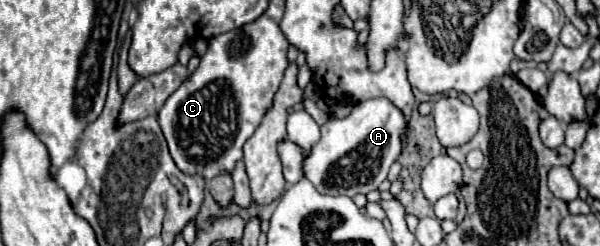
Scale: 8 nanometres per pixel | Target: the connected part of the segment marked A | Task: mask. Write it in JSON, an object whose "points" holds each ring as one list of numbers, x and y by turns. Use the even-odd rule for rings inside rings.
{"points":[[387,98,357,102,349,116,329,120,321,126,321,140,303,162,305,176,321,194,355,196,377,190,387,178,391,164,401,154,401,136,407,132,403,112]]}

